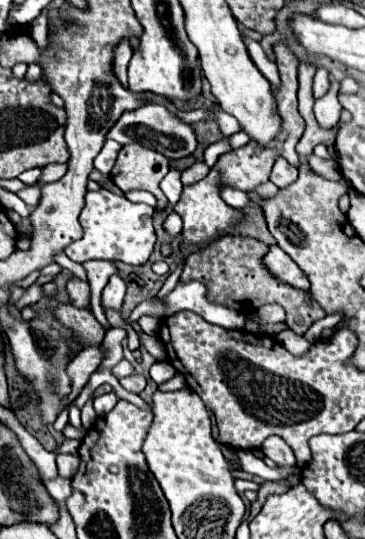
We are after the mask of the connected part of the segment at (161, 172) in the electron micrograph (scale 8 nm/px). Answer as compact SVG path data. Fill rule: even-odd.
M130 143L119 151L110 177L117 187L145 189L159 199L157 209L168 207L168 200L159 189L159 181L169 172L169 159L163 154L143 147L141 143Z

